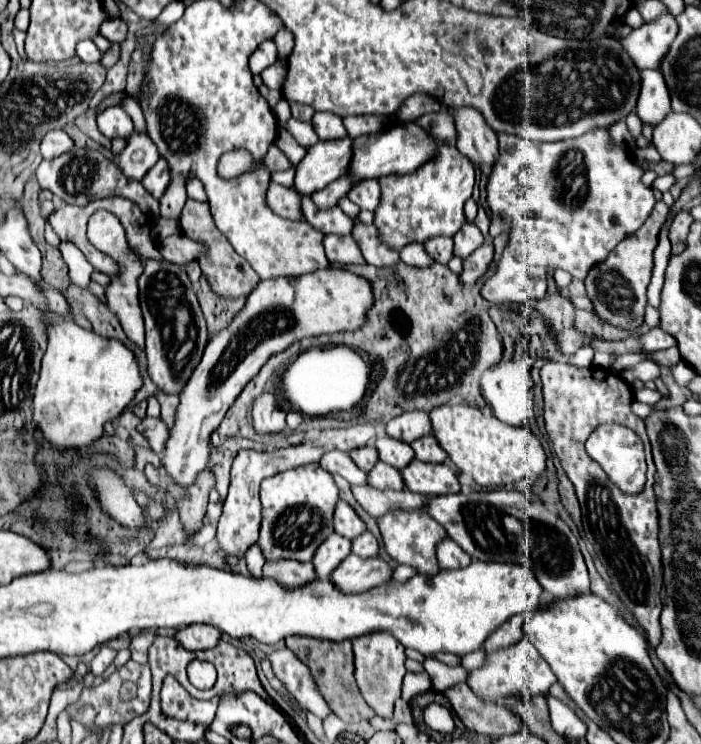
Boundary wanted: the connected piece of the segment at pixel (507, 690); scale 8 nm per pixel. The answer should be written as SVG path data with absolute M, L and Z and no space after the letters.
M523 639L517 645L511 645L507 649L487 653L487 665L471 671L467 685L473 689L477 697L481 697L487 703L493 703L495 699L507 697L507 695L517 695L521 699L529 699L535 695L547 695L549 687L555 681L557 677L549 669L547 661L537 653L537 649L529 641Z

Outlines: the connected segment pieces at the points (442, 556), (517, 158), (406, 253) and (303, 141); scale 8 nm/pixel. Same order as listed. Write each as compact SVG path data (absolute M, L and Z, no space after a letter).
M445 539L437 545L437 557L441 569L461 569L471 563L471 557L453 539Z
M601 127L606 129L595 129L595 131L589 131L577 139L567 139L567 141L557 141L557 143L541 143L541 141L525 141L521 137L513 137L509 133L497 133L497 139L499 139L499 157L493 165L493 171L489 175L489 183L487 183L487 201L489 201L489 207L493 211L493 215L503 215L509 223L511 223L511 233L509 233L509 247L505 249L503 253L503 259L499 261L497 265L497 271L491 279L485 281L483 289L481 289L481 295L493 303L493 305L499 305L499 307L505 307L505 305L533 305L535 301L543 299L545 293L547 293L547 269L565 269L569 271L573 277L577 279L585 279L587 271L597 265L599 261L603 261L613 249L615 245L625 239L627 235L635 233L643 223L645 219L649 217L653 205L655 205L655 197L653 197L653 191L649 187L645 187L641 183L641 177L643 177L643 169L641 165L637 165L633 159L633 153L621 145L615 145L611 143L611 137L609 137L609 127Z
M413 243L413 245L403 247L403 249L401 249L401 261L407 263L407 265L413 265L413 267L429 267L431 263L435 263L435 261L425 253L423 243Z
M289 119L287 123L285 123L285 131L289 131L293 137L295 137L295 141L301 145L301 147L311 147L311 145L315 145L317 141L319 141L319 137L317 137L317 133L313 131L313 127L311 127L311 123L303 123L303 121L297 121L297 119Z

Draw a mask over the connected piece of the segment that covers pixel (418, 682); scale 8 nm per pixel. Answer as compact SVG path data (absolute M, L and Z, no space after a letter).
M423 671L423 673L417 673L417 675L413 675L413 673L407 673L405 675L405 679L403 679L403 699L405 701L409 701L411 697L415 697L415 695L421 695L421 693L427 693L427 691L431 691L433 687L431 687L431 679L429 679L429 675Z

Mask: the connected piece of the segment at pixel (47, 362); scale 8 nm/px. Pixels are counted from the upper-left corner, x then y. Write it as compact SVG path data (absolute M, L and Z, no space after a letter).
M45 313L45 317L49 319L49 345L35 387L33 419L45 439L61 449L89 445L103 435L103 423L121 415L141 389L137 359L117 339L85 331L55 313Z

